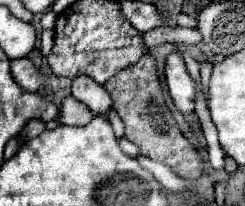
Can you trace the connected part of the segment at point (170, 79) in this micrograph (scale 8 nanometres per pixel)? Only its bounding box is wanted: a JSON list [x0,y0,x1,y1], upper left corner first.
[165,53,197,115]

